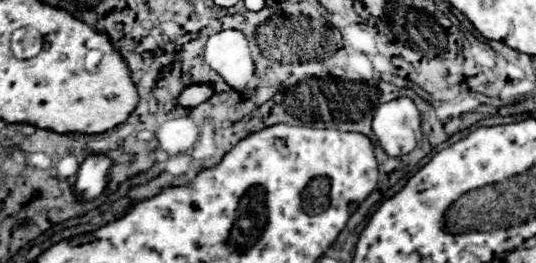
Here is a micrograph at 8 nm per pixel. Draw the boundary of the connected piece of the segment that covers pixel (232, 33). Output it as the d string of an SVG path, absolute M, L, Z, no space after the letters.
M231 28L213 34L207 40L203 58L227 86L235 88L241 100L247 100L247 92L255 78L255 62L251 58L247 36L241 30Z

